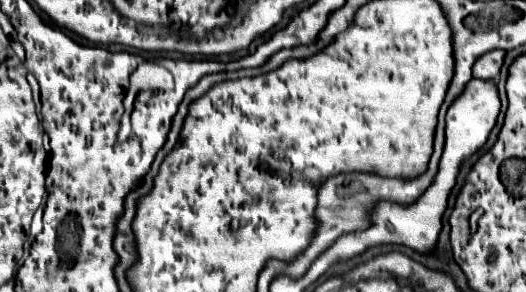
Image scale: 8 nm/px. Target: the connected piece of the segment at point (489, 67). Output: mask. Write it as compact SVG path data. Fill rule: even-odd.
M493 50L493 52L487 52L487 54L479 56L477 62L473 64L473 78L497 80L499 68L503 64L503 58L505 58L503 50Z

